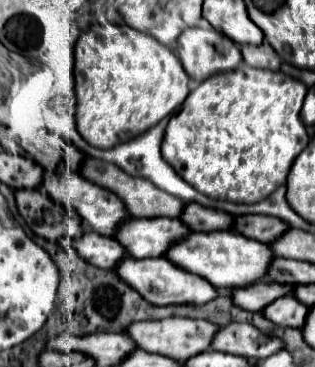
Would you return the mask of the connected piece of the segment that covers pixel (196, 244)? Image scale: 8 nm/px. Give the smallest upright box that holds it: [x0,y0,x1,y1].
[165,230,273,288]

